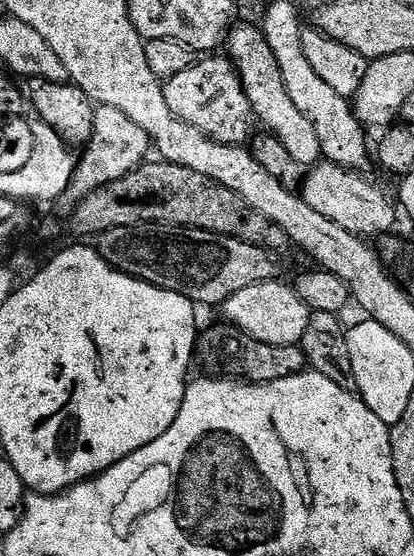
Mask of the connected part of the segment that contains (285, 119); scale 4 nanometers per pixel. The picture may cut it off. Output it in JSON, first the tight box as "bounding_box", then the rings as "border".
{"bounding_box":[225,26,322,167],"border":[[[234,26],[227,35],[225,49],[228,49],[230,60],[236,65],[248,97],[252,114],[267,125],[268,132],[278,138],[287,148],[291,157],[302,167],[316,166],[322,160],[322,146],[316,136],[315,127],[306,115],[300,113],[290,94],[283,84],[279,63],[266,41],[264,32],[258,26]]]}

